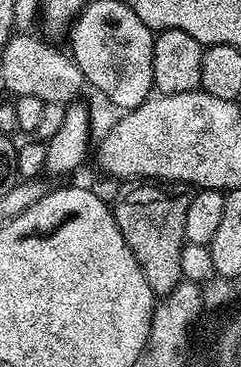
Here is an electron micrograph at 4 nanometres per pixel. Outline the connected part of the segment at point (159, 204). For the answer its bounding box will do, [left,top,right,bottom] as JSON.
[113,181,192,296]

